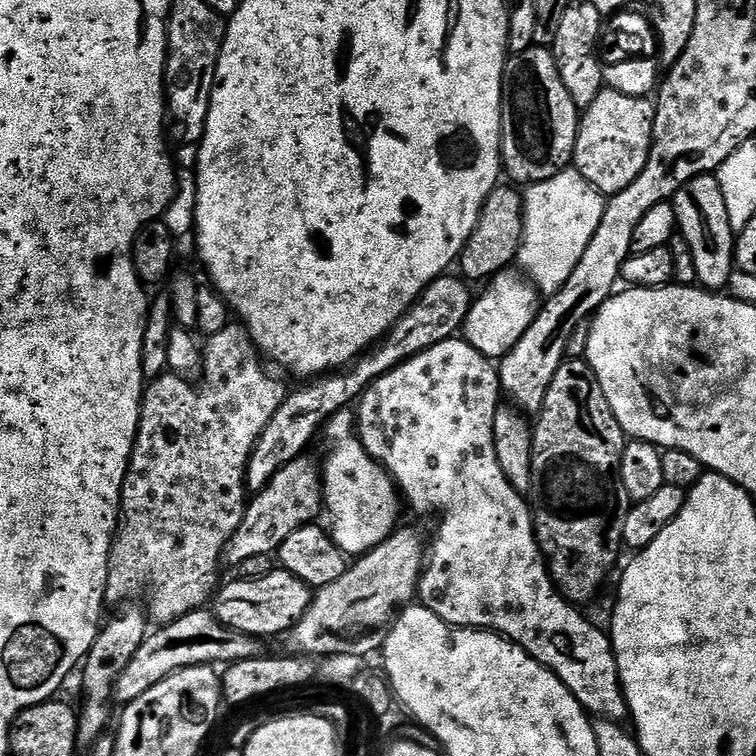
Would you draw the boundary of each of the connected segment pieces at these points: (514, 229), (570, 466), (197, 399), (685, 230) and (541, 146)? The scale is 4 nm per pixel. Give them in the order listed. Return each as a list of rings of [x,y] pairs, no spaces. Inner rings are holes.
[[[497,186],[488,195],[482,206],[482,214],[478,218],[478,226],[474,226],[474,234],[470,234],[466,246],[460,251],[458,268],[461,268],[459,271],[469,281],[490,281],[515,261],[516,251],[520,248],[520,238],[524,229],[524,201],[515,187],[504,187]]]
[[[565,359],[558,366],[558,374],[554,374],[554,382],[550,382],[546,398],[534,420],[530,507],[540,555],[544,557],[557,592],[569,604],[585,606],[590,603],[622,553],[622,526],[630,507],[628,494],[618,479],[625,443],[622,426],[618,426],[618,418],[614,418],[610,402],[606,402],[606,394],[602,394],[602,386],[598,386],[587,359]]]
[[[239,322],[228,323],[218,333],[207,337],[206,343],[202,348],[202,375],[198,382],[186,380],[183,376],[165,374],[158,377],[157,380],[151,381],[144,389],[144,397],[140,403],[140,425],[136,431],[134,450],[128,463],[128,473],[124,479],[122,494],[120,495],[120,519],[116,535],[112,538],[112,549],[108,555],[108,581],[104,591],[105,601],[109,605],[120,603],[123,605],[125,602],[135,601],[132,599],[144,592],[145,598],[148,599],[148,604],[146,603],[147,615],[150,617],[151,623],[156,626],[169,624],[186,614],[203,609],[213,599],[218,588],[216,579],[220,576],[220,564],[222,565],[224,549],[227,548],[234,530],[238,530],[238,526],[244,517],[246,507],[244,479],[250,462],[250,454],[255,450],[262,430],[266,430],[266,422],[270,422],[270,418],[274,418],[278,406],[282,406],[282,402],[288,397],[290,391],[289,385],[284,385],[283,378],[285,379],[285,377],[279,371],[269,367],[262,359],[260,351],[256,349],[256,344],[250,338],[248,331],[244,329],[243,324]]]
[[[715,175],[696,176],[690,182],[683,184],[674,197],[676,209],[676,227],[683,236],[686,246],[690,246],[690,254],[694,254],[694,274],[696,284],[705,290],[727,289],[736,262],[736,237],[734,225],[730,222],[730,214],[726,214],[726,198],[722,198],[722,186]]]
[[[533,46],[509,55],[502,82],[502,168],[520,186],[554,178],[572,164],[581,113],[562,83],[548,46]],[[520,183],[520,184],[519,184]]]

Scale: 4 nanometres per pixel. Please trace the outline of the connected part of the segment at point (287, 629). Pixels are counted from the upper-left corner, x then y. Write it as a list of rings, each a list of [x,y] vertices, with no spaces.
[[[273,570],[265,576],[252,579],[233,579],[225,588],[223,585],[215,593],[210,611],[226,626],[257,638],[280,636],[283,632],[284,635],[291,633],[302,614],[306,614],[314,595],[313,589],[306,582],[283,570]]]

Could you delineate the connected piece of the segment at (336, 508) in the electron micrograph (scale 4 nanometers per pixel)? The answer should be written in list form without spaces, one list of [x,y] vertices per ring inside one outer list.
[[[351,407],[330,417],[322,429],[322,440],[328,443],[328,457],[322,460],[322,500],[332,515],[330,535],[345,556],[359,558],[396,531],[401,523],[402,497],[384,465],[362,446],[354,431]]]

